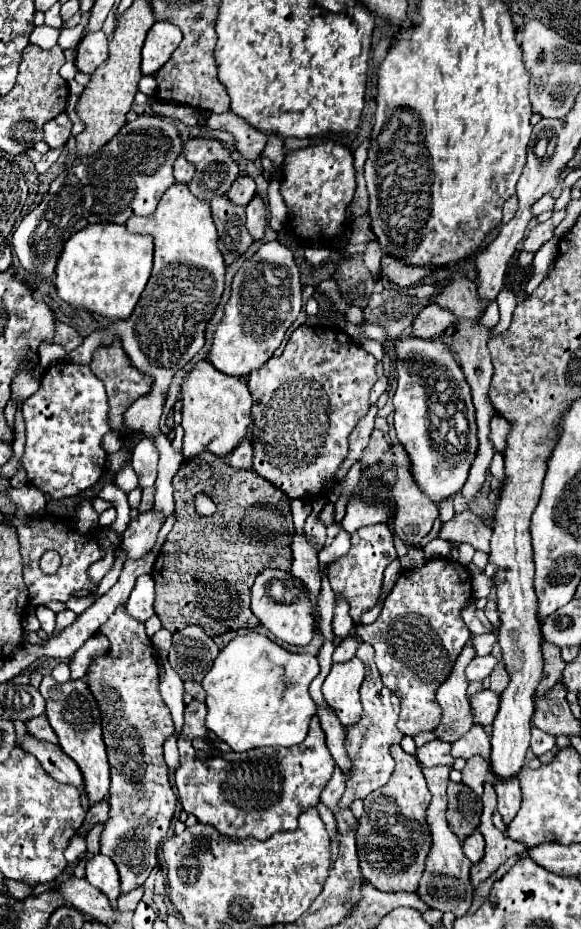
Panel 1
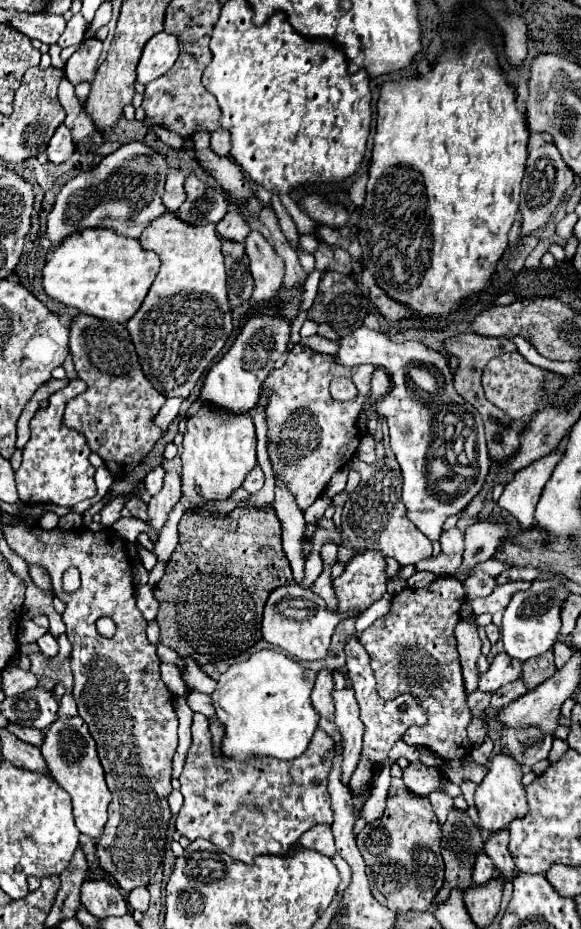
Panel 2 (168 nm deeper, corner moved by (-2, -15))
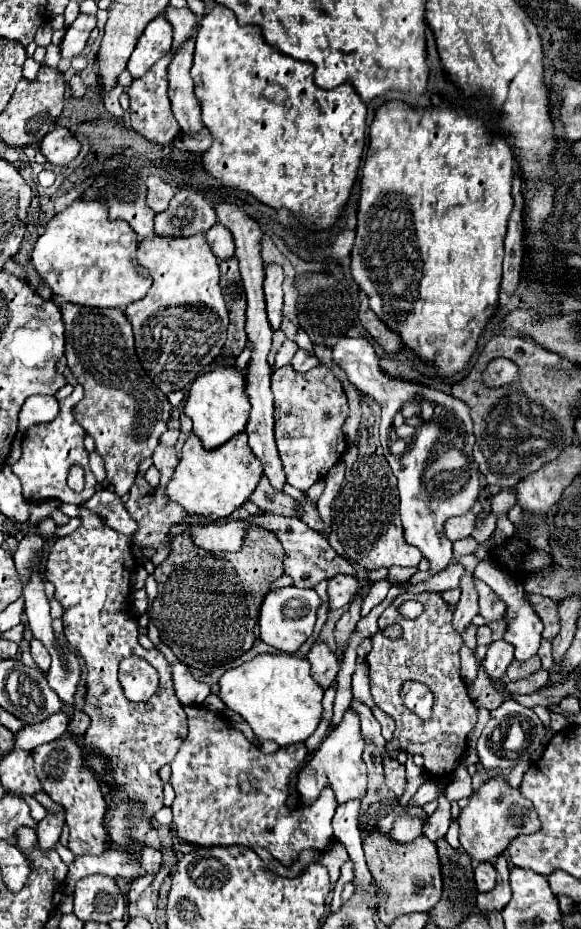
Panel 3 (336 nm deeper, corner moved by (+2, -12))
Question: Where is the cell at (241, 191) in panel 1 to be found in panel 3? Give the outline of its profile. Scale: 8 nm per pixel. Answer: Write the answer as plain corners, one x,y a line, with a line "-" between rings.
220,222
214,224
208,232
206,232
206,242
210,244
212,248
212,254
218,258
218,260
228,260
234,256
234,240
232,240
232,234
228,232
228,228
224,228

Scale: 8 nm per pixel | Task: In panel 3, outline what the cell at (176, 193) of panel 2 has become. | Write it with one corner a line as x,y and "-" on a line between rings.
150,174
146,178
146,204
154,212
164,212
174,194
176,194
176,190
170,184
162,182
156,174

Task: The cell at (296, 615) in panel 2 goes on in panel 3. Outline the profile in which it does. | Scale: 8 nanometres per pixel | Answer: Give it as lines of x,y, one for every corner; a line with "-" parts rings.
278,588
268,592
262,610
260,610
260,636
262,642
268,646
274,646
280,652
292,654
296,652
306,638
314,632
314,624
316,624
316,608
320,606
320,598
316,594
316,590
310,588

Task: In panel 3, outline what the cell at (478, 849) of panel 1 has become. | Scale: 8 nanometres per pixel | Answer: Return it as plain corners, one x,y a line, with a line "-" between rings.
478,864
474,868
474,878
478,892
492,892
496,886
496,870
492,864

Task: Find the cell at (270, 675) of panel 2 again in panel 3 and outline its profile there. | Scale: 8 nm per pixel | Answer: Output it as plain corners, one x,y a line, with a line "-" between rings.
258,654
220,678
222,702
244,716
260,742
274,740
278,746
304,742
318,728
322,720
322,696
324,690
310,676
308,660
286,654

